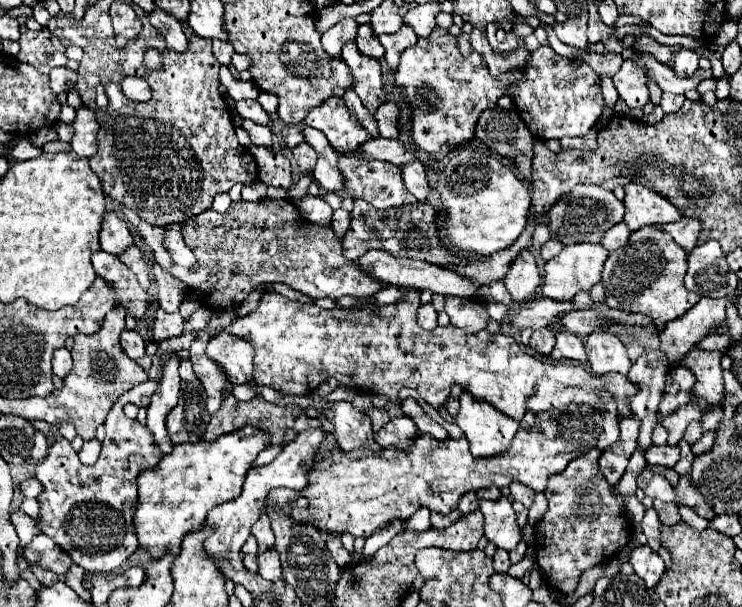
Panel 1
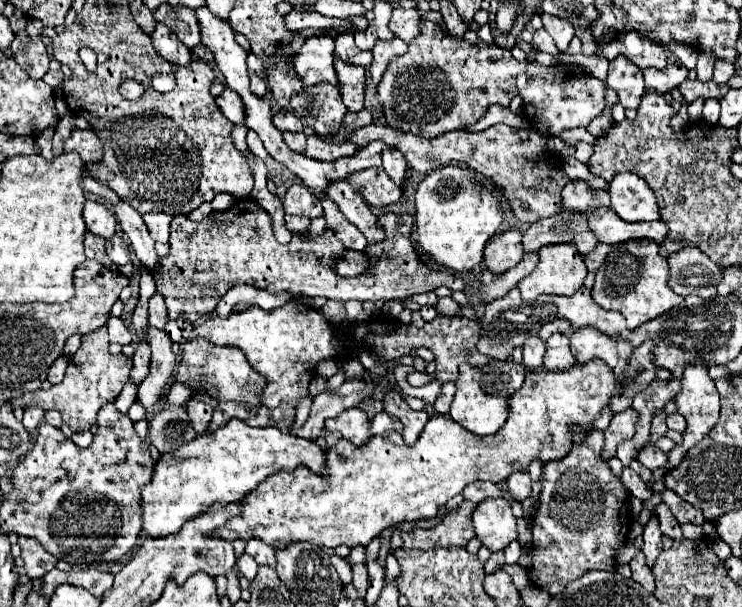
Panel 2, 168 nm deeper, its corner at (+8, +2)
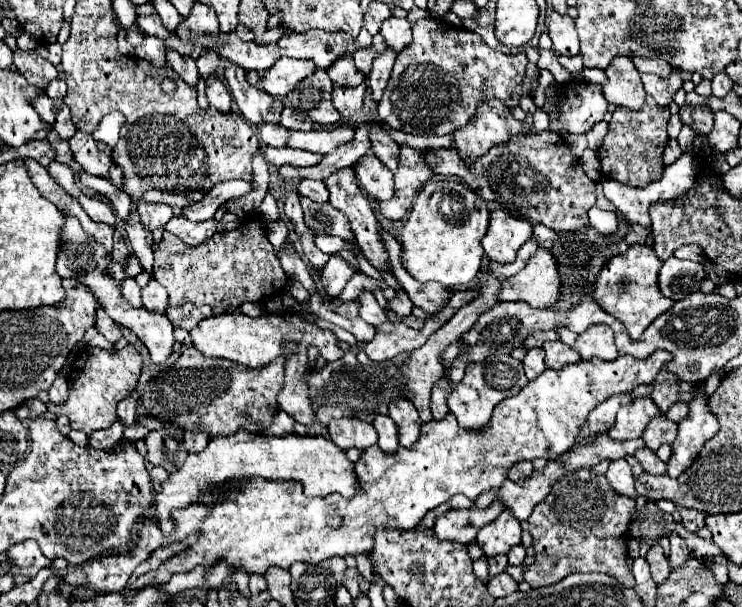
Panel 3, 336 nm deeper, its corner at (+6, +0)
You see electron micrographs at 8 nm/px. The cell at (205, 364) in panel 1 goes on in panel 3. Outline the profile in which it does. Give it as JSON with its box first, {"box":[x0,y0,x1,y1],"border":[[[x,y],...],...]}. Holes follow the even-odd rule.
{"box":[185,431,211,453],"border":[[[185,431],[185,445],[189,453],[199,453],[207,447],[211,435],[207,435],[207,431]]]}

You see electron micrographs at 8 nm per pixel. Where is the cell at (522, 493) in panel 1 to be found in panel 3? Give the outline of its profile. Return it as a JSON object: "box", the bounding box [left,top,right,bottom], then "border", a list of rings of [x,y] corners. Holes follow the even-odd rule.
{"box":[509,461,533,483],"border":[[[521,461],[509,469],[509,479],[515,483],[525,483],[525,479],[529,479],[531,473],[533,473],[533,465],[529,461]]]}

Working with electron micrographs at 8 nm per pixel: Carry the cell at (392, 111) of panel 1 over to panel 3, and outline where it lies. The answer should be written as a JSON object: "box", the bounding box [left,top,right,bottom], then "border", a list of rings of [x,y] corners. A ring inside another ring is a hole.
{"box":[289,123,355,155],"border":[[[341,123],[339,127],[325,131],[325,129],[315,129],[315,131],[289,131],[289,147],[297,147],[297,149],[305,149],[305,151],[313,151],[313,153],[321,153],[321,155],[329,155],[333,151],[337,151],[341,145],[345,145],[347,141],[351,141],[355,137],[355,127]]]}

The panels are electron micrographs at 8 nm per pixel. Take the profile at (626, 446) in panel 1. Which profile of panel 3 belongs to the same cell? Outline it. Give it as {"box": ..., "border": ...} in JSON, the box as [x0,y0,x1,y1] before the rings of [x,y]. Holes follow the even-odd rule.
{"box":[607,397,659,439],"border":[[[639,397],[631,405],[625,405],[617,413],[615,427],[607,431],[611,439],[637,439],[643,435],[647,423],[659,415],[659,409],[651,401],[651,397]]]}

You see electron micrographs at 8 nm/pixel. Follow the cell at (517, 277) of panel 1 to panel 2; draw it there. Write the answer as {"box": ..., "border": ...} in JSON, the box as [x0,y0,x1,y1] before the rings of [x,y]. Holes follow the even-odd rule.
{"box":[483,229,523,273],"border":[[[507,229],[499,235],[493,235],[485,245],[483,259],[493,273],[505,273],[523,259],[523,233],[519,229]]]}

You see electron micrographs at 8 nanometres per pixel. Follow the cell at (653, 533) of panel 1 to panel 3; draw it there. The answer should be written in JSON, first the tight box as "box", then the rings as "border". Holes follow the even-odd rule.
{"box":[647,543,669,583],"border":[[[659,543],[651,545],[649,553],[647,553],[647,563],[651,565],[651,575],[653,575],[653,581],[655,583],[663,583],[667,579],[667,573],[669,573],[669,561],[661,549]]]}

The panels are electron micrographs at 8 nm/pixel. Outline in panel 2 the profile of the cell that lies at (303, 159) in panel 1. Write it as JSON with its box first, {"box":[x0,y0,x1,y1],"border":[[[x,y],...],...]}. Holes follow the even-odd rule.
{"box":[283,133,307,153],"border":[[[283,133],[283,141],[287,143],[287,147],[295,153],[301,153],[301,149],[305,149],[305,141],[307,137],[303,133]]]}

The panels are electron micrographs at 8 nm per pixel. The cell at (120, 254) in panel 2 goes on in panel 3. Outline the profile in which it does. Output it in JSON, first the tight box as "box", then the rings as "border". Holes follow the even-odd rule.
{"box":[111,231,131,261],"border":[[[115,231],[115,245],[113,245],[113,251],[111,251],[113,261],[127,261],[129,255],[131,255],[131,251],[127,247],[125,237],[121,235],[121,231]]]}

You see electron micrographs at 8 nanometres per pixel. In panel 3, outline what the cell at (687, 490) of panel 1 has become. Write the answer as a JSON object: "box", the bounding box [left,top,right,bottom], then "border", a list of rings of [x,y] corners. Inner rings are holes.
{"box":[677,507,705,531],"border":[[[677,507],[677,511],[681,513],[681,521],[683,521],[683,527],[689,529],[689,531],[699,531],[705,527],[703,519],[705,515],[701,511],[695,511],[695,509],[683,509],[683,507]]]}

